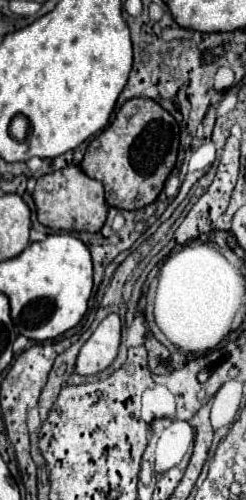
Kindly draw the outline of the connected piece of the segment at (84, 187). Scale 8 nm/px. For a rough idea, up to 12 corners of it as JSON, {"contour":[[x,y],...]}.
{"contour":[[78,165],[36,179],[38,221],[96,233],[106,221],[100,181]]}

